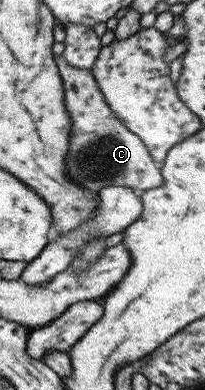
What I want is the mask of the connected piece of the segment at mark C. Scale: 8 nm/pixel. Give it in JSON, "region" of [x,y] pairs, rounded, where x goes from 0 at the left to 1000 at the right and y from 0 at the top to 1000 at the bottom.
{"region":[[[259,144],[259,151],[298,197],[317,285],[346,305],[337,379],[317,395],[317,444],[337,462],[444,497],[532,477],[707,490],[785,474],[780,433],[756,428],[698,364],[551,297],[502,241],[473,228],[449,185],[337,169],[307,144]]]}

